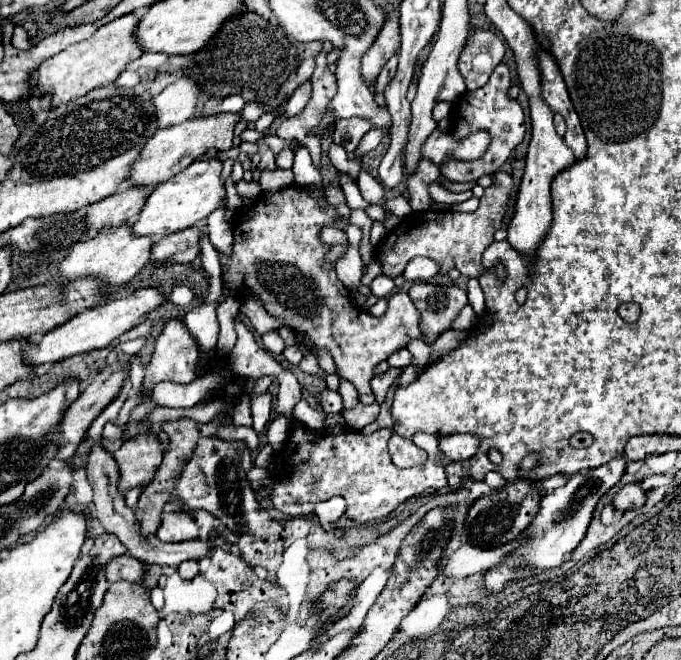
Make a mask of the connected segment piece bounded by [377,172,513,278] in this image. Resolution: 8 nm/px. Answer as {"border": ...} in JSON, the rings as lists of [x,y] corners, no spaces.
{"border":[[[495,172],[493,184],[481,196],[481,204],[475,212],[413,212],[397,224],[397,232],[391,232],[387,240],[377,248],[377,260],[383,264],[383,274],[395,278],[403,274],[407,262],[415,256],[433,258],[441,266],[441,274],[447,274],[449,268],[459,268],[467,278],[479,278],[483,274],[481,256],[493,242],[495,230],[501,228],[503,212],[511,192],[511,176],[507,172]]]}

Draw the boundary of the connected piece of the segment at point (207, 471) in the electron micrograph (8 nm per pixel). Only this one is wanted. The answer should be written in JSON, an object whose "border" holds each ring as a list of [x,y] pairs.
{"border":[[[203,438],[183,470],[179,484],[175,486],[177,498],[193,510],[207,510],[215,518],[223,522],[235,534],[249,534],[259,540],[267,540],[269,536],[281,530],[281,524],[273,520],[259,504],[245,470],[241,468],[241,450],[245,450],[245,442],[225,442],[219,438]]]}

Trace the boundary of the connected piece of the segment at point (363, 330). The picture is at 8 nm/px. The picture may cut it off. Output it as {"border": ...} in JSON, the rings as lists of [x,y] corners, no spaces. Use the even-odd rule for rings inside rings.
{"border":[[[334,183],[301,188],[290,186],[273,194],[267,192],[255,202],[251,216],[253,218],[241,216],[241,220],[235,222],[233,254],[229,258],[223,254],[219,256],[225,270],[225,282],[231,290],[241,290],[241,296],[255,292],[271,316],[285,320],[287,328],[303,334],[315,348],[331,352],[337,374],[355,386],[359,402],[373,404],[375,396],[369,384],[373,368],[393,352],[405,348],[411,340],[423,338],[423,332],[419,330],[419,310],[407,292],[397,292],[389,298],[383,322],[381,318],[363,318],[361,324],[361,310],[351,302],[349,288],[337,280],[333,266],[325,262],[329,246],[319,238],[323,226],[341,230],[349,226],[351,210],[345,204],[341,186]],[[315,189],[320,190],[325,202],[337,210],[339,220],[322,210],[314,196]]]}

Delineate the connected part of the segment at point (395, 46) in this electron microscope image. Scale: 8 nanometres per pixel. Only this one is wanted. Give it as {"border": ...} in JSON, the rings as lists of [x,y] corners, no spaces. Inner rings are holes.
{"border":[[[387,14],[383,32],[377,36],[375,44],[367,50],[367,56],[363,56],[363,80],[365,84],[375,84],[381,68],[385,62],[399,50],[401,46],[401,34],[399,34],[399,20],[395,14]]]}

